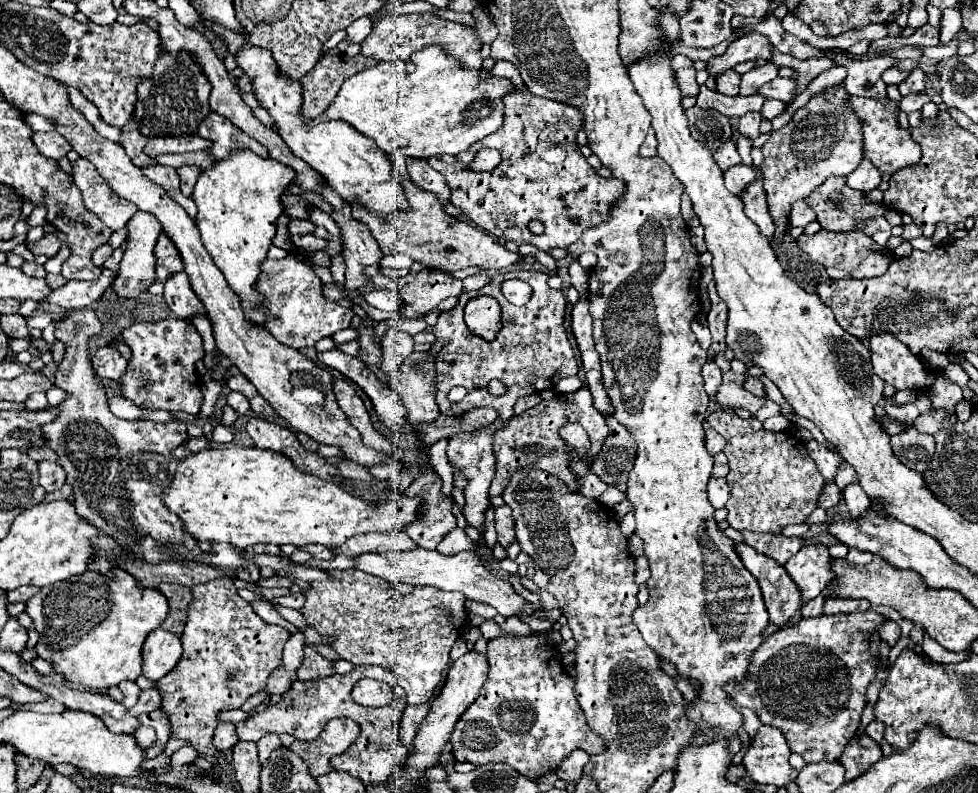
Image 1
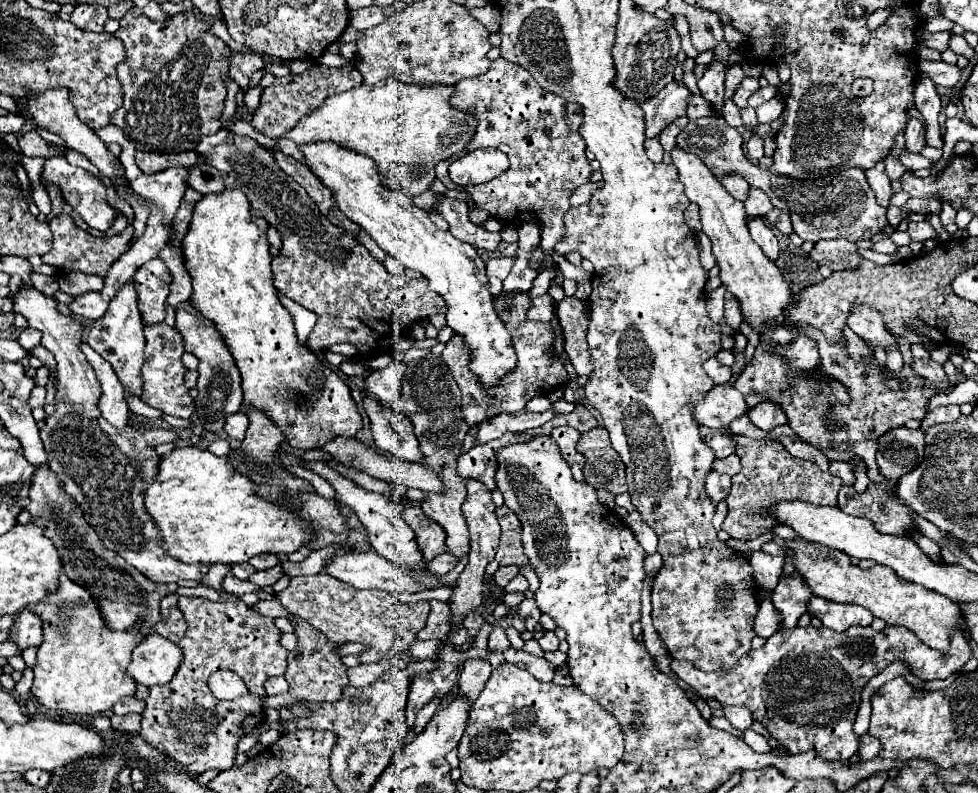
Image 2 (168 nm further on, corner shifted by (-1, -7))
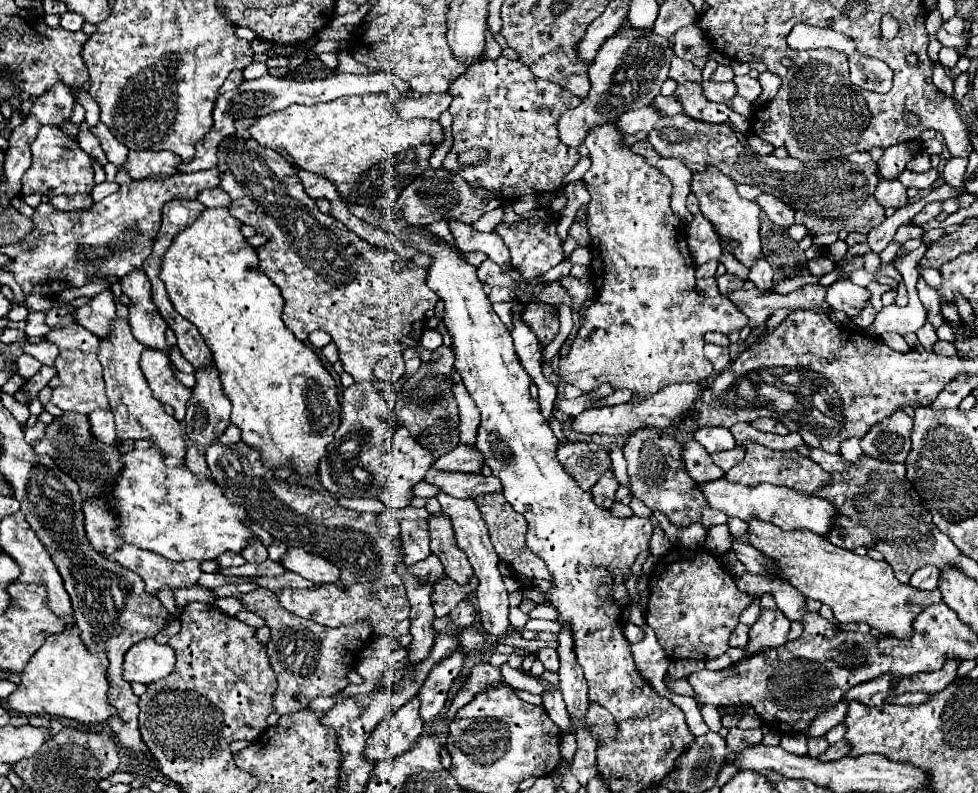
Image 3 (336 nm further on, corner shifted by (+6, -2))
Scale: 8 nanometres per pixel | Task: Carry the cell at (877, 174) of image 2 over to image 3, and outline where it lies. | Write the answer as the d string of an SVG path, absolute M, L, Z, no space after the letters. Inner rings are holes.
M879 179L875 197L877 197L879 205L885 207L885 209L887 207L899 209L899 207L903 207L903 205L909 203L909 199L907 199L907 187L903 187L901 181L897 181L897 179L893 179L893 181Z

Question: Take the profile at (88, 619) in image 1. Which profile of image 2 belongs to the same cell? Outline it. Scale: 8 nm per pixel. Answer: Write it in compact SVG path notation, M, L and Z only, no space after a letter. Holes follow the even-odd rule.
M60 576L56 592L48 594L44 602L28 606L38 618L42 618L44 642L38 648L32 696L46 708L58 708L62 714L88 714L98 716L110 712L112 706L136 692L136 684L128 678L128 664L132 650L142 642L142 622L136 622L128 630L110 630L108 622L100 614L92 594L72 582L68 576Z

